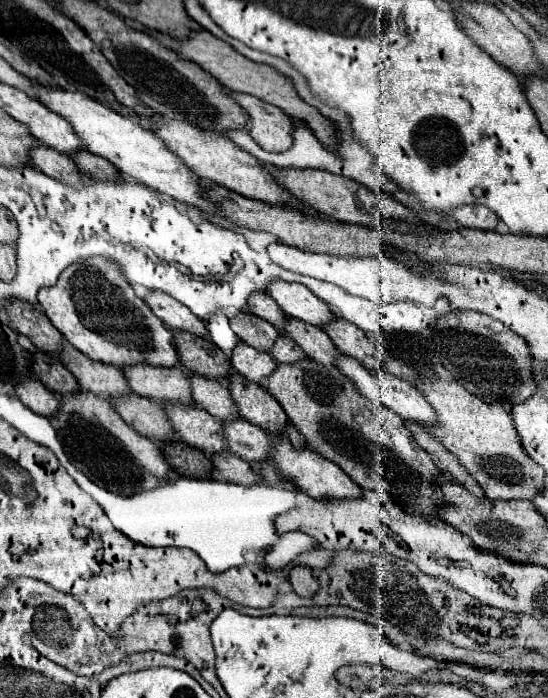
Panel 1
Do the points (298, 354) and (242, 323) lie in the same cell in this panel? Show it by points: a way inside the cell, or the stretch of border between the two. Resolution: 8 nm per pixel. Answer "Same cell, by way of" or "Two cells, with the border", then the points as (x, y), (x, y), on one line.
Two cells, with the border (269, 353), (270, 351), (272, 351), (273, 346), (276, 344), (277, 338), (279, 338), (281, 334)

